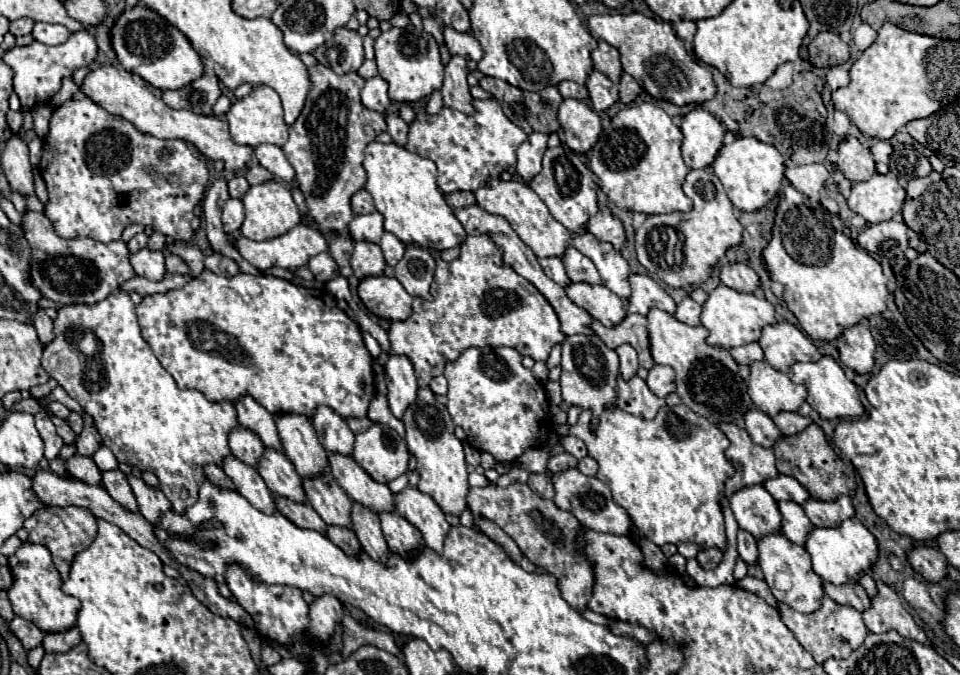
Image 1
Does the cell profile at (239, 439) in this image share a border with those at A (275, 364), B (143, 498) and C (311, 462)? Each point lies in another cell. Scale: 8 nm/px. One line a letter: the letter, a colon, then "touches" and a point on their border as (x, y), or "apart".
A: apart
B: apart
C: apart

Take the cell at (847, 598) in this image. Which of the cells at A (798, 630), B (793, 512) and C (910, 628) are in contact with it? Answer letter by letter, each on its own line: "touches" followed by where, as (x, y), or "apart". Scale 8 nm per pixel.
A: touches (843, 604)
B: apart
C: touches (869, 604)

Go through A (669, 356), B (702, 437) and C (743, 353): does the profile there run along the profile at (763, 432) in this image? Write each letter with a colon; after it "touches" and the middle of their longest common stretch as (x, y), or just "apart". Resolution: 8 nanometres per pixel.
A: touches (744, 415)
B: apart
C: apart

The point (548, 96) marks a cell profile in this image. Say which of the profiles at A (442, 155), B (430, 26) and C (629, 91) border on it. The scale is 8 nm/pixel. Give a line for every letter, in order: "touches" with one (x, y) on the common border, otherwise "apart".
A: touches (507, 116)
B: apart
C: apart

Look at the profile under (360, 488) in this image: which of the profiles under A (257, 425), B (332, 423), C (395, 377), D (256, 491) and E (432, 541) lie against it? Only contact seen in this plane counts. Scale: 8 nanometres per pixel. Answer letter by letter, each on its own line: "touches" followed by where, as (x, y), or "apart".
A: apart
B: touches (339, 452)
C: apart
D: apart
E: touches (393, 501)

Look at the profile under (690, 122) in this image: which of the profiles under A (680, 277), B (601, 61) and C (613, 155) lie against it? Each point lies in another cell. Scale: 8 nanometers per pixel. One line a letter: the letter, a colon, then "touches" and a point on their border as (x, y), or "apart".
A: touches (700, 168)
B: apart
C: touches (680, 149)

